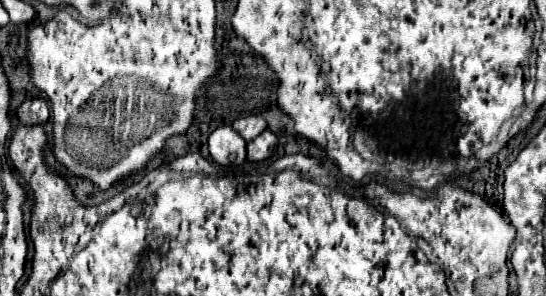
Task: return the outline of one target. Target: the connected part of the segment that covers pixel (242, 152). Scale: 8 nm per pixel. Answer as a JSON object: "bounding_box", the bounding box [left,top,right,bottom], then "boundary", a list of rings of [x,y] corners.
{"bounding_box":[208,125,246,165],"boundary":[[[222,125],[210,133],[208,151],[220,165],[242,165],[246,159],[246,141],[230,125]]]}

